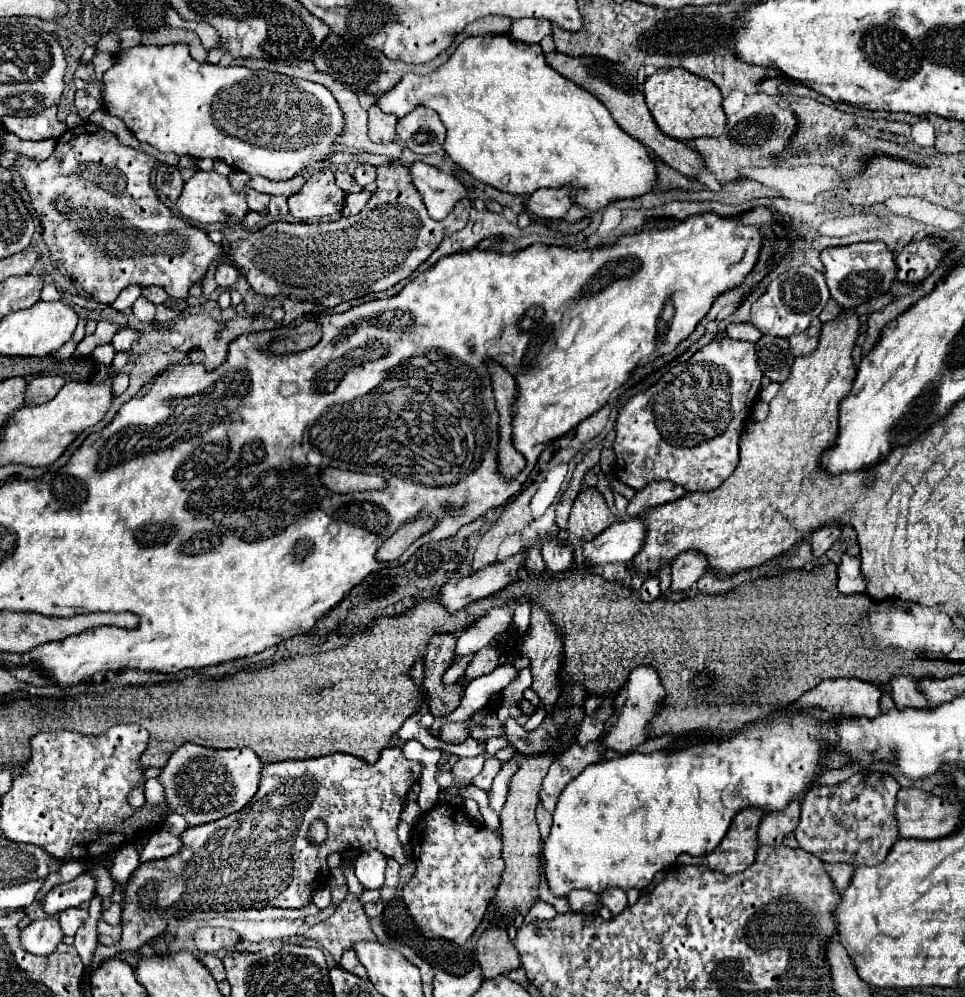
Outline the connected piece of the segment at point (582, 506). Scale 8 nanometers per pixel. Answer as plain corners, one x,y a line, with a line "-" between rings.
583,488
571,508
567,532
571,542
577,540
591,540
609,528
615,522
613,512
609,510
605,498
599,494
597,488

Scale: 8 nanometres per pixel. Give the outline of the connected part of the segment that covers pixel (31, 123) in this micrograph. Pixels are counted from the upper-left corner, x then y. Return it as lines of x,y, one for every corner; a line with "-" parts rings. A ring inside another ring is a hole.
49,106
37,116
29,116
29,118
9,116
9,118
3,118
3,126
5,126
7,132
19,136
21,140
57,138
67,130
67,126
63,122
59,122
55,114
57,114
57,106

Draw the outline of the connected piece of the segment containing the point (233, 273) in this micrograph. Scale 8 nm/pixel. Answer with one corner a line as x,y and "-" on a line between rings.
219,264
217,272
215,272
217,286
227,288
227,290
237,282
237,276
239,276
239,272
237,272
237,270
235,270
235,266
231,266
231,264

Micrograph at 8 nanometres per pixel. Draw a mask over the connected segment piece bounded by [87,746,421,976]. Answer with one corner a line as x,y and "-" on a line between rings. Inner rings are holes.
389,746
381,752
381,758
369,766
361,758
349,754
329,754
313,760
283,760
265,764
261,770
259,790
253,802
233,816
225,816
215,822
207,822
195,828
187,828
181,834
181,850
169,858
151,860
139,864
125,888
123,900
123,938
117,946
97,946
87,976
97,966
119,952
137,950
141,944
165,932
169,920
187,918
193,912
231,912
231,910
261,910
261,908
305,908
311,902
315,890
329,880
327,856
333,852
347,852
353,848
379,850
399,864
409,862
403,856
403,846
397,838
399,814
403,810
405,796
413,782
421,774
421,764
407,760
399,746
-
315,820
323,820
327,826
327,838
321,844
313,844
307,834

